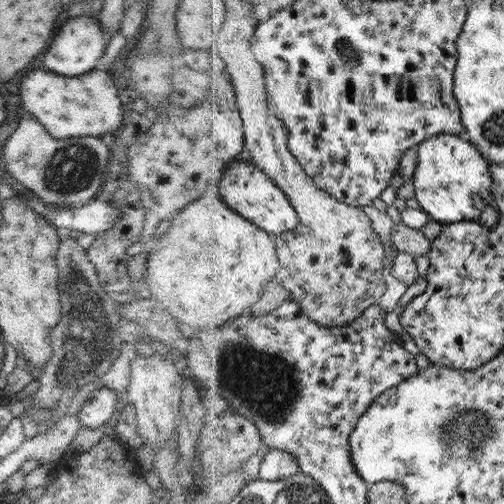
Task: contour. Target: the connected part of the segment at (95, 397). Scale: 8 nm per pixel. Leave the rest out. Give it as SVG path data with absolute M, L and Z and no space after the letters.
M100 386L78 412L81 426L98 428L98 426L110 422L117 400L118 397L115 390Z

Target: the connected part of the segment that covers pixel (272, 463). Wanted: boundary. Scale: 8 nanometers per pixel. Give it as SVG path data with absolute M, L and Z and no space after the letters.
M272 449L264 456L261 463L260 479L279 481L301 473L300 461L291 452Z

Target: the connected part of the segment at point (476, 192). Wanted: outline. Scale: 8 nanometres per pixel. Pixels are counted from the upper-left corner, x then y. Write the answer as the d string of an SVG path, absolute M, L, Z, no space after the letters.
M444 134L419 145L419 167L414 176L416 199L435 221L447 225L478 221L487 206L498 210L490 163L465 136Z

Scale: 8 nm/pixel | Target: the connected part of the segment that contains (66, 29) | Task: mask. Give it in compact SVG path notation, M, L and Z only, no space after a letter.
M78 16L78 18L70 18L68 24L64 24L58 32L58 36L52 42L52 52L48 48L48 52L44 54L44 66L56 74L66 76L78 76L92 70L98 62L98 58L103 55L104 49L108 44L108 40L104 36L100 21L94 16Z

